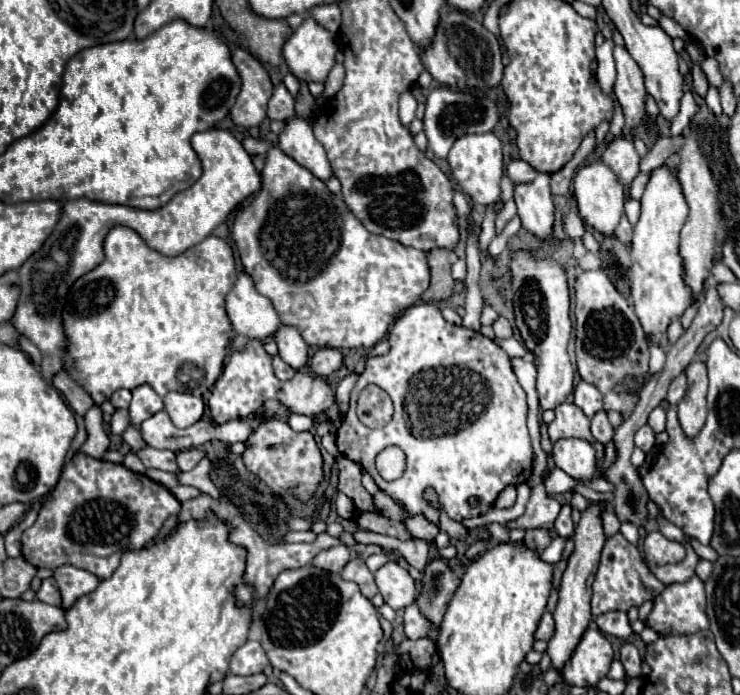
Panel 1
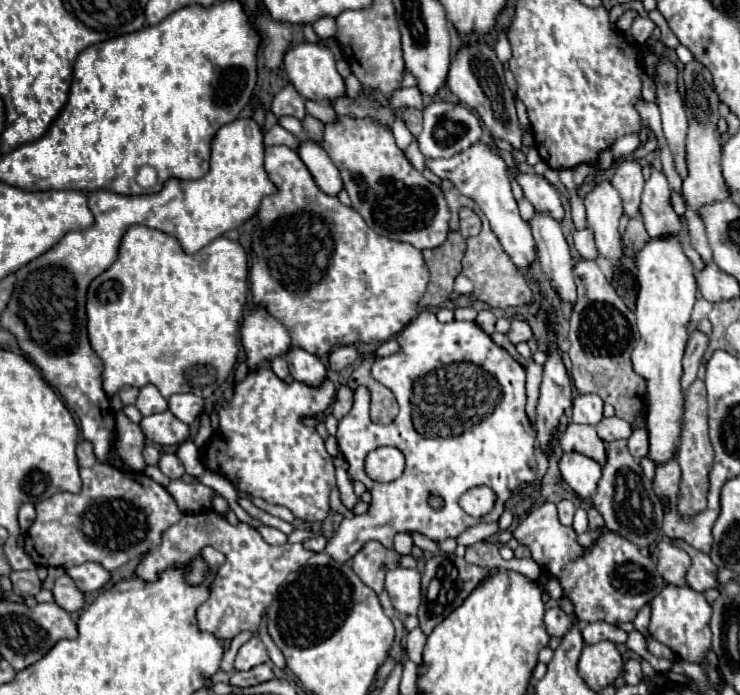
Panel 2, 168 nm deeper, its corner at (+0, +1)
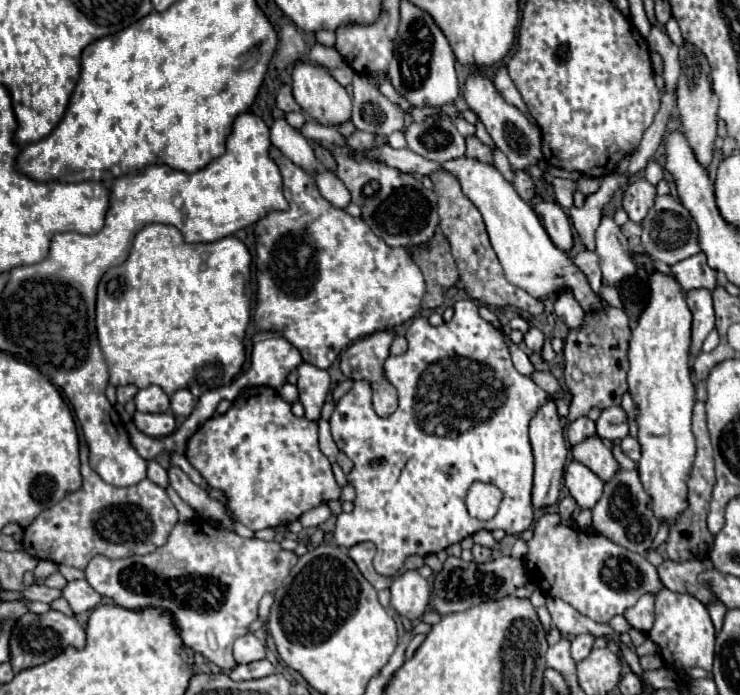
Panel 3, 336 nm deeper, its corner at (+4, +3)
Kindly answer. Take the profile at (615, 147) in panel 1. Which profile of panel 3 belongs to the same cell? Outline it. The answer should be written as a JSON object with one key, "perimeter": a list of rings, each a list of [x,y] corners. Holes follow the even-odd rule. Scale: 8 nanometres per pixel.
{"perimeter":[[[634,174],[634,176],[630,176],[628,186],[624,190],[622,208],[626,210],[626,214],[632,222],[642,222],[648,208],[652,206],[654,196],[656,196],[656,188],[646,178]]]}

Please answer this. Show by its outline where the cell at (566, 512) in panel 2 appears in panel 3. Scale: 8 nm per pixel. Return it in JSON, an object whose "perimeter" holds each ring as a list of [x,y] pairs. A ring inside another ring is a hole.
{"perimeter":[[[568,496],[568,498],[564,498],[564,500],[560,500],[558,502],[558,514],[564,518],[564,520],[570,520],[572,518],[572,512],[576,510],[576,502]]]}

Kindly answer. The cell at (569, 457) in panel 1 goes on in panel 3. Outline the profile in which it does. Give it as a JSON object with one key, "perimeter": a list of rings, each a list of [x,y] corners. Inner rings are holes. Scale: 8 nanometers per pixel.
{"perimeter":[[[572,460],[564,470],[564,484],[580,508],[594,508],[602,496],[604,482],[584,464]]]}

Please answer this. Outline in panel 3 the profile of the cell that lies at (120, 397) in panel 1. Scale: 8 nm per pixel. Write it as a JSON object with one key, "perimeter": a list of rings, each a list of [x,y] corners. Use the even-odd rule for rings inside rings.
{"perimeter":[[[128,384],[128,386],[118,386],[116,388],[116,394],[118,394],[118,404],[126,404],[134,398],[134,394],[138,392],[138,388],[134,384]]]}

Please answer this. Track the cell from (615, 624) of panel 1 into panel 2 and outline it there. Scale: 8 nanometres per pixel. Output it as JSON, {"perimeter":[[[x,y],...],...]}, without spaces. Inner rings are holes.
{"perimeter":[[[594,622],[594,624],[586,624],[582,626],[582,638],[584,638],[584,644],[590,646],[590,644],[596,644],[600,640],[610,640],[610,642],[620,642],[624,644],[628,634],[624,630],[620,630],[618,626],[612,626],[612,624],[606,624],[606,622]]]}

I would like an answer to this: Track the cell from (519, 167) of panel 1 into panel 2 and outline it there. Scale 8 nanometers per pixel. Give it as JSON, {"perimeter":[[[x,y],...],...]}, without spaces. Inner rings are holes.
{"perimeter":[[[520,174],[520,176],[516,176],[516,180],[522,186],[524,196],[530,200],[530,204],[534,206],[536,212],[546,212],[554,220],[562,222],[564,208],[562,208],[560,196],[558,196],[556,188],[544,176],[538,176],[538,174]]]}

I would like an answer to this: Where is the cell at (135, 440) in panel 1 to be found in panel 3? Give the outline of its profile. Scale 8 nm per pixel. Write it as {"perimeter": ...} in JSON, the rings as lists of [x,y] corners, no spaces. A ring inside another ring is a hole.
{"perimeter":[[[150,460],[150,462],[148,462],[148,478],[150,478],[154,484],[162,486],[162,488],[168,486],[168,474],[166,474],[166,470],[164,470],[156,460]]]}

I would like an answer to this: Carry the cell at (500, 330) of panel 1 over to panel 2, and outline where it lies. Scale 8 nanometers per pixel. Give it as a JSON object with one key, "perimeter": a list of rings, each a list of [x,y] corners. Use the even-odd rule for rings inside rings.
{"perimeter":[[[512,320],[512,330],[508,334],[508,338],[518,344],[518,342],[528,342],[532,338],[532,328],[528,326],[528,322],[520,322],[520,320]]]}

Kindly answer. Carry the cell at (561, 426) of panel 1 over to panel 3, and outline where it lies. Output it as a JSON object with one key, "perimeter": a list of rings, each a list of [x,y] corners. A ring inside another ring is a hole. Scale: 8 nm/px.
{"perimeter":[[[588,436],[580,444],[574,444],[572,456],[584,466],[588,466],[602,480],[610,480],[612,472],[616,472],[618,468],[618,462],[614,460],[612,452],[602,444],[598,436]]]}

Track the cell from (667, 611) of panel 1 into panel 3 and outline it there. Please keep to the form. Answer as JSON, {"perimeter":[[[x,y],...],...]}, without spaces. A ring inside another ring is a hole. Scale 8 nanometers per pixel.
{"perimeter":[[[662,588],[656,594],[656,620],[648,638],[658,644],[664,666],[676,672],[682,672],[692,666],[702,666],[712,670],[714,660],[714,626],[708,616],[706,606],[690,594],[678,594],[668,588]]]}

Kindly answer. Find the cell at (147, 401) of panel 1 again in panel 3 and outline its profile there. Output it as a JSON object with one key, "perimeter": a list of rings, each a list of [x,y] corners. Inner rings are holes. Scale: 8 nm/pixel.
{"perimeter":[[[148,386],[138,390],[138,394],[134,396],[134,404],[140,412],[168,412],[170,398],[158,386]]]}

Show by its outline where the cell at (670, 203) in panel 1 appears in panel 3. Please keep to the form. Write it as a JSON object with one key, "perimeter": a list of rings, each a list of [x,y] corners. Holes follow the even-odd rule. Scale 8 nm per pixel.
{"perimeter":[[[654,270],[650,274],[650,298],[646,308],[642,310],[636,328],[630,336],[630,348],[628,348],[628,386],[630,396],[638,408],[638,442],[642,446],[642,458],[638,462],[640,480],[646,488],[646,492],[652,496],[652,510],[660,520],[666,520],[672,524],[676,516],[684,510],[686,504],[686,480],[688,472],[692,468],[692,456],[696,452],[694,436],[690,430],[692,424],[692,406],[694,406],[694,384],[690,380],[690,366],[688,366],[688,350],[690,350],[690,322],[692,314],[686,304],[686,294],[676,282],[676,278],[670,272]]]}

